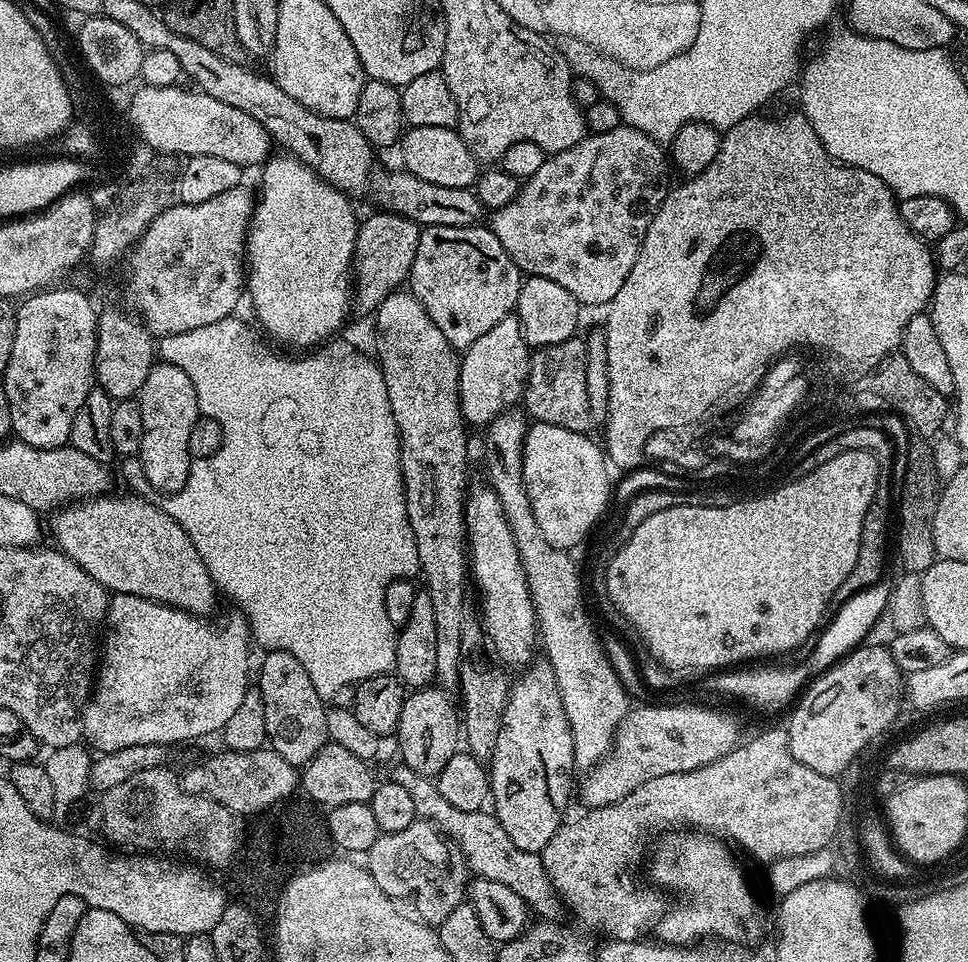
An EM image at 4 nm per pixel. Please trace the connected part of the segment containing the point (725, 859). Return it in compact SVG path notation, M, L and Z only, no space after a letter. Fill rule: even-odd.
M692 830L684 835L688 836L666 841L652 860L655 883L673 888L681 896L680 904L673 908L671 905L656 921L654 932L668 946L692 946L707 936L717 936L732 944L754 943L764 928L764 916L743 866L736 861L737 853L723 839L711 834Z

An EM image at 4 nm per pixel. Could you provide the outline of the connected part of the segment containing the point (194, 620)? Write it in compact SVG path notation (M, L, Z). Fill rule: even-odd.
M115 593L108 606L106 631L102 636L102 659L98 664L94 691L82 713L82 732L87 743L97 753L103 754L122 750L126 746L175 746L183 740L196 740L211 732L219 733L237 713L250 687L248 619L239 610L231 611L217 624L211 624L211 619L191 616L180 608Z

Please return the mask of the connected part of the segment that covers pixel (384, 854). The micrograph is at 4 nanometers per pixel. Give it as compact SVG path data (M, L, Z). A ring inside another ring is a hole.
M418 818L413 824L406 826L406 830L381 834L374 842L374 846L366 853L366 860L368 860L366 861L368 873L374 878L374 882L378 882L382 891L401 905L409 904L413 908L411 911L429 926L439 926L442 922L446 922L450 910L454 910L454 906L465 903L470 883L470 869L464 860L464 853L453 846L448 837L431 820Z

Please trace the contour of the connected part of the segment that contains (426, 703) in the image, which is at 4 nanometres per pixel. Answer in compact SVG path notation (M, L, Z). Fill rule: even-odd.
M439 686L409 691L404 697L402 718L398 718L394 733L394 740L400 743L399 759L410 770L429 778L440 775L442 766L450 762L462 744L462 716L448 696L451 695Z

